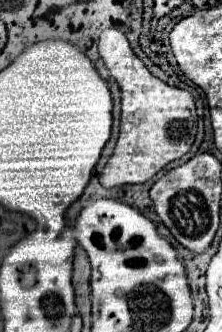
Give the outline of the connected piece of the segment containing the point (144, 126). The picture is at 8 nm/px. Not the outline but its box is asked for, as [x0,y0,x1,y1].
[99,29,197,187]

